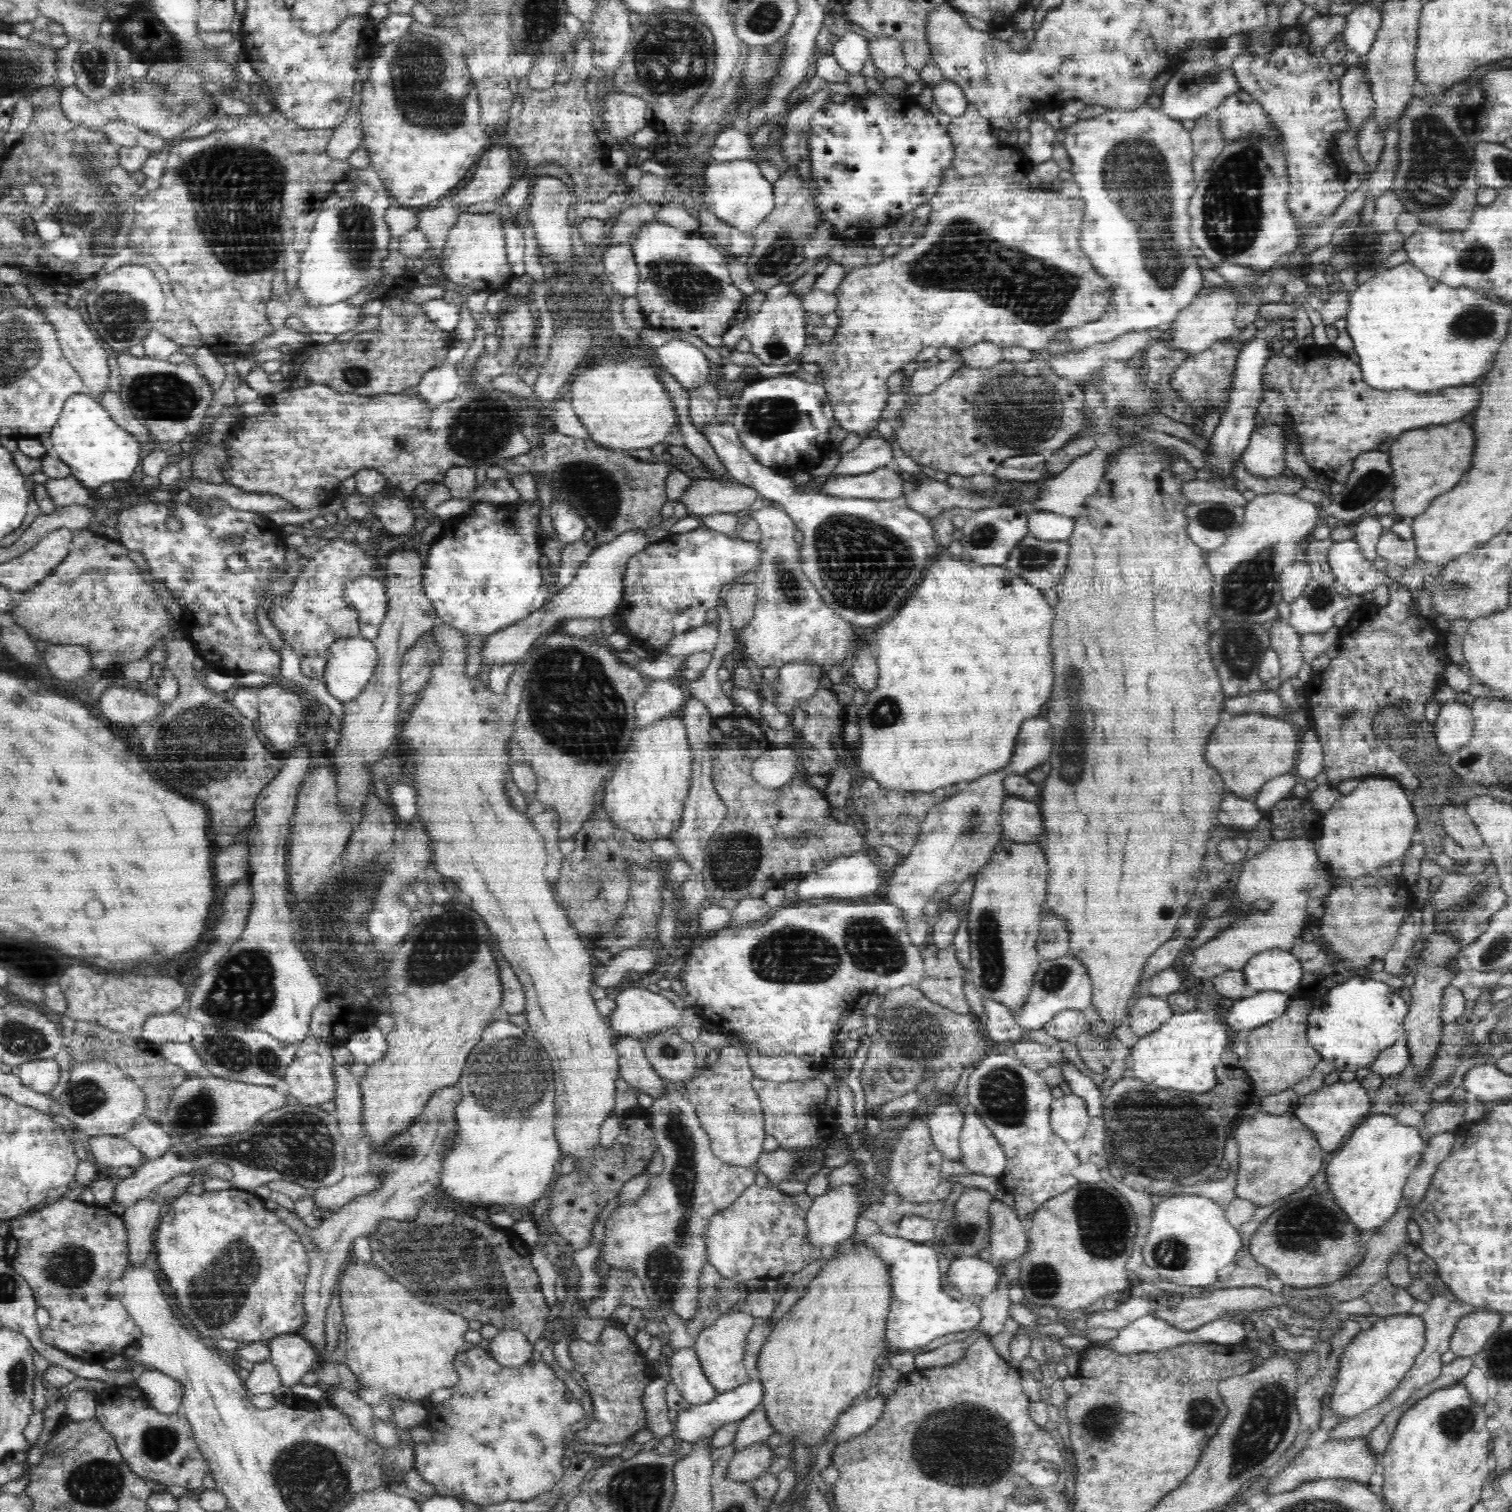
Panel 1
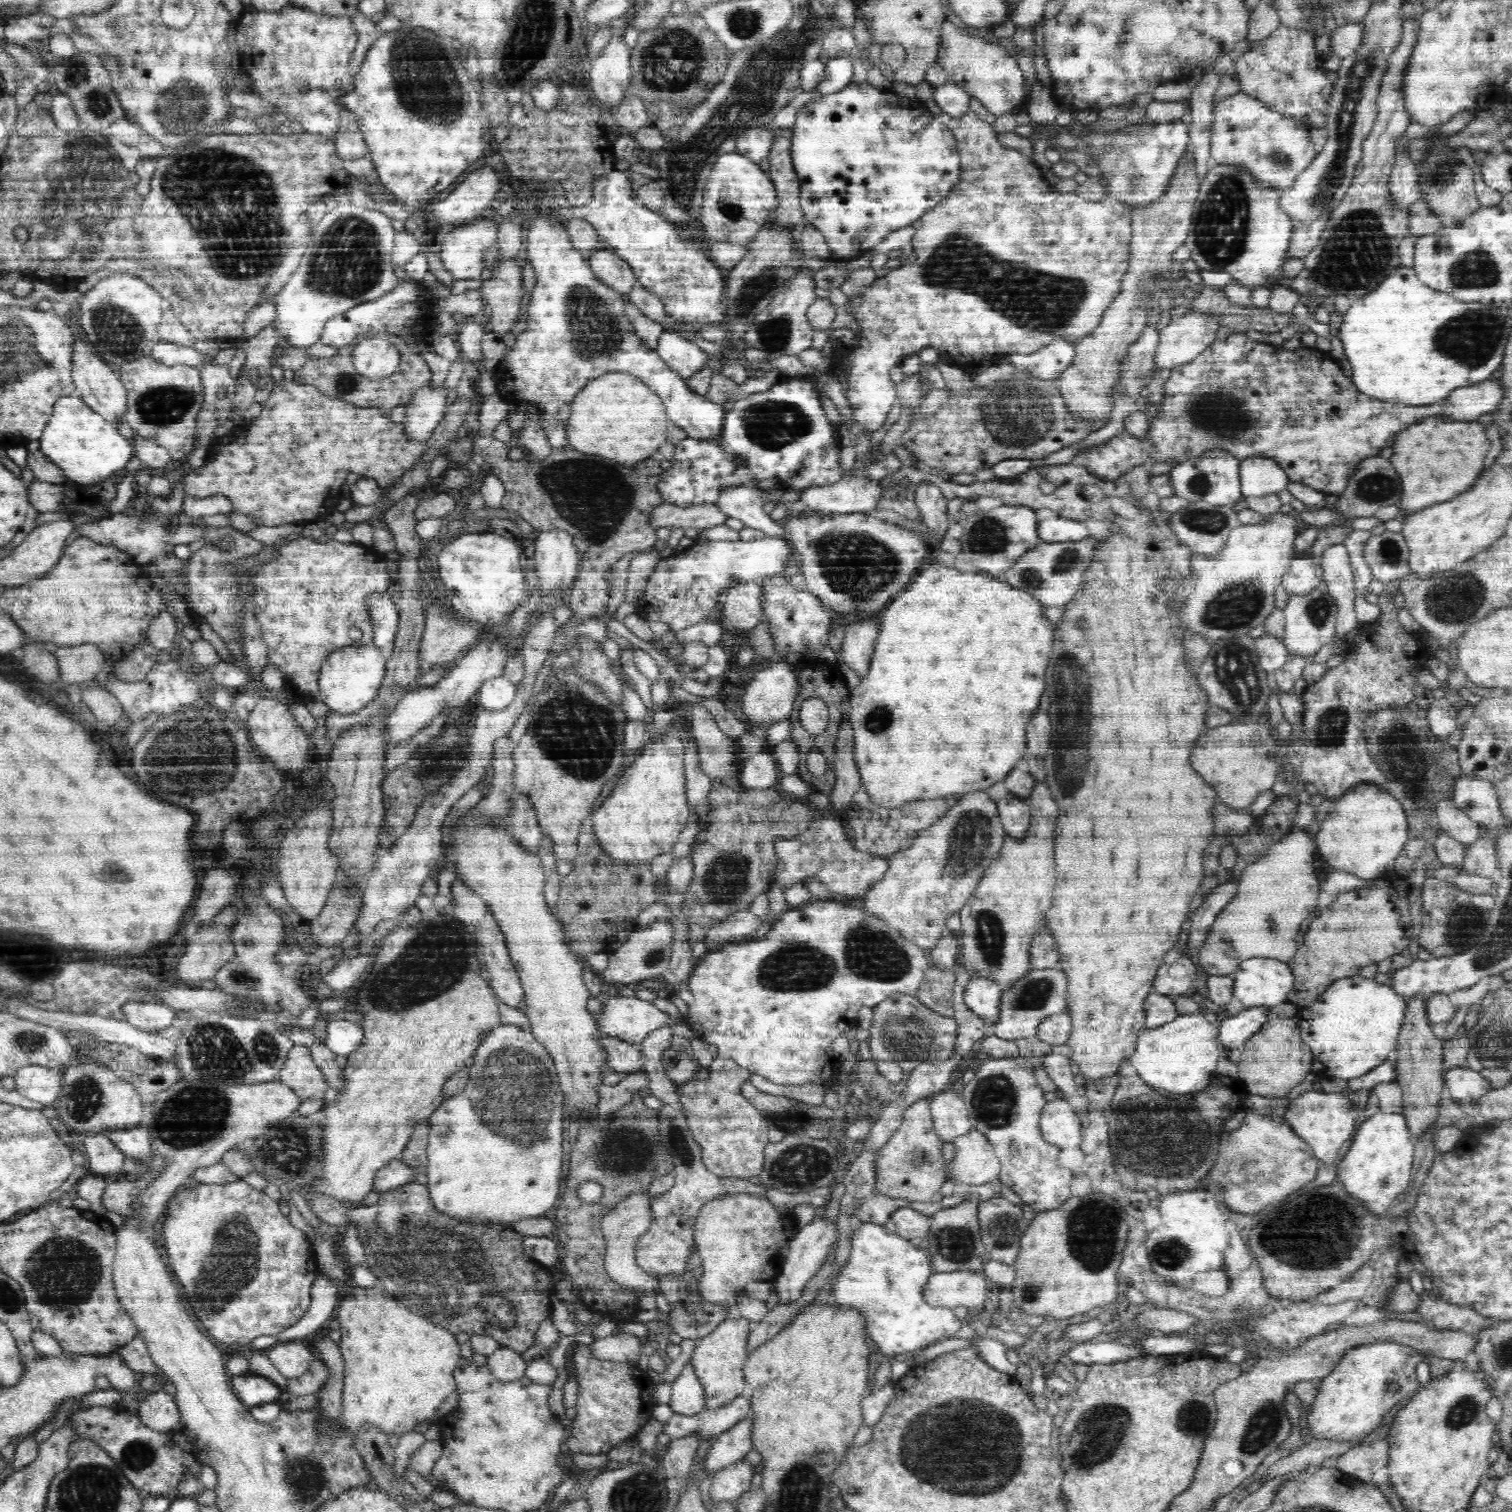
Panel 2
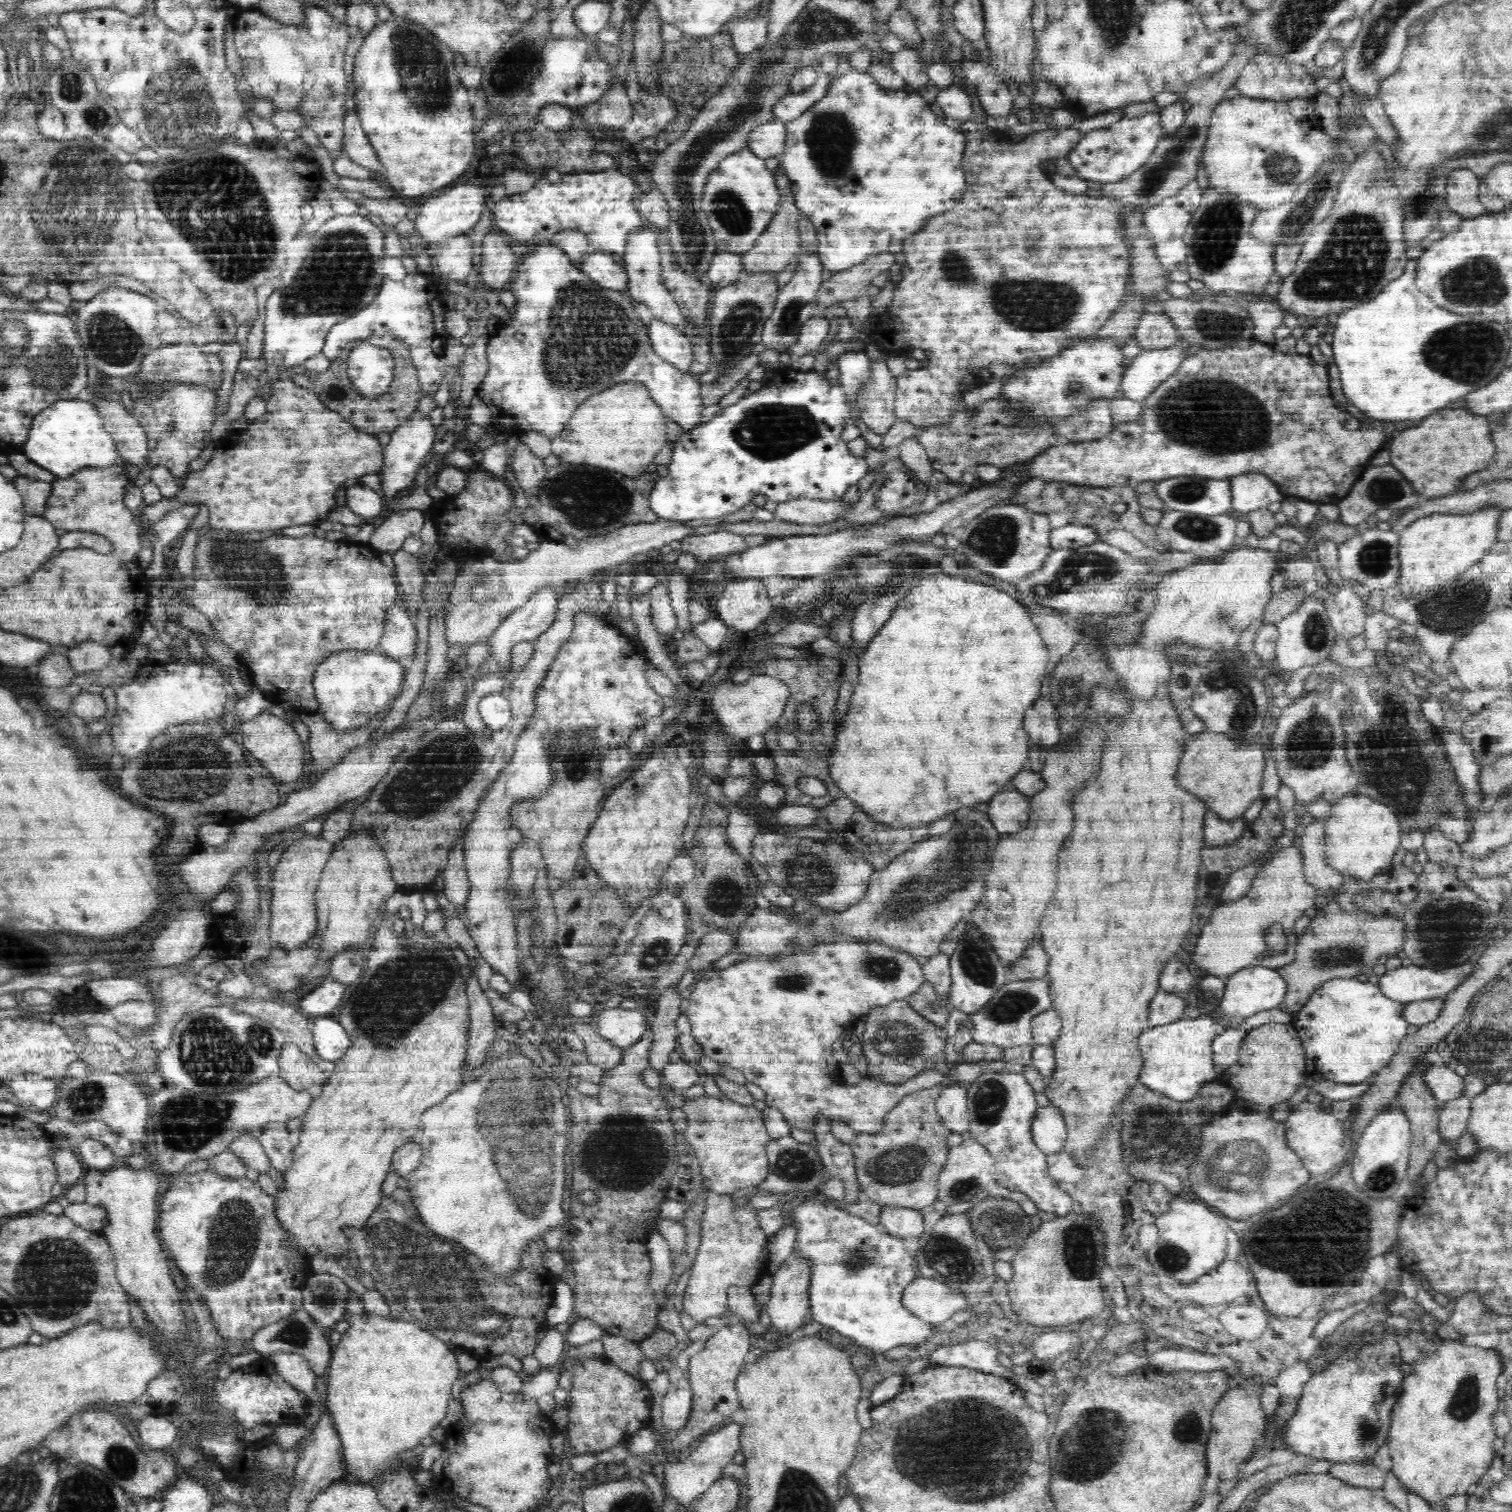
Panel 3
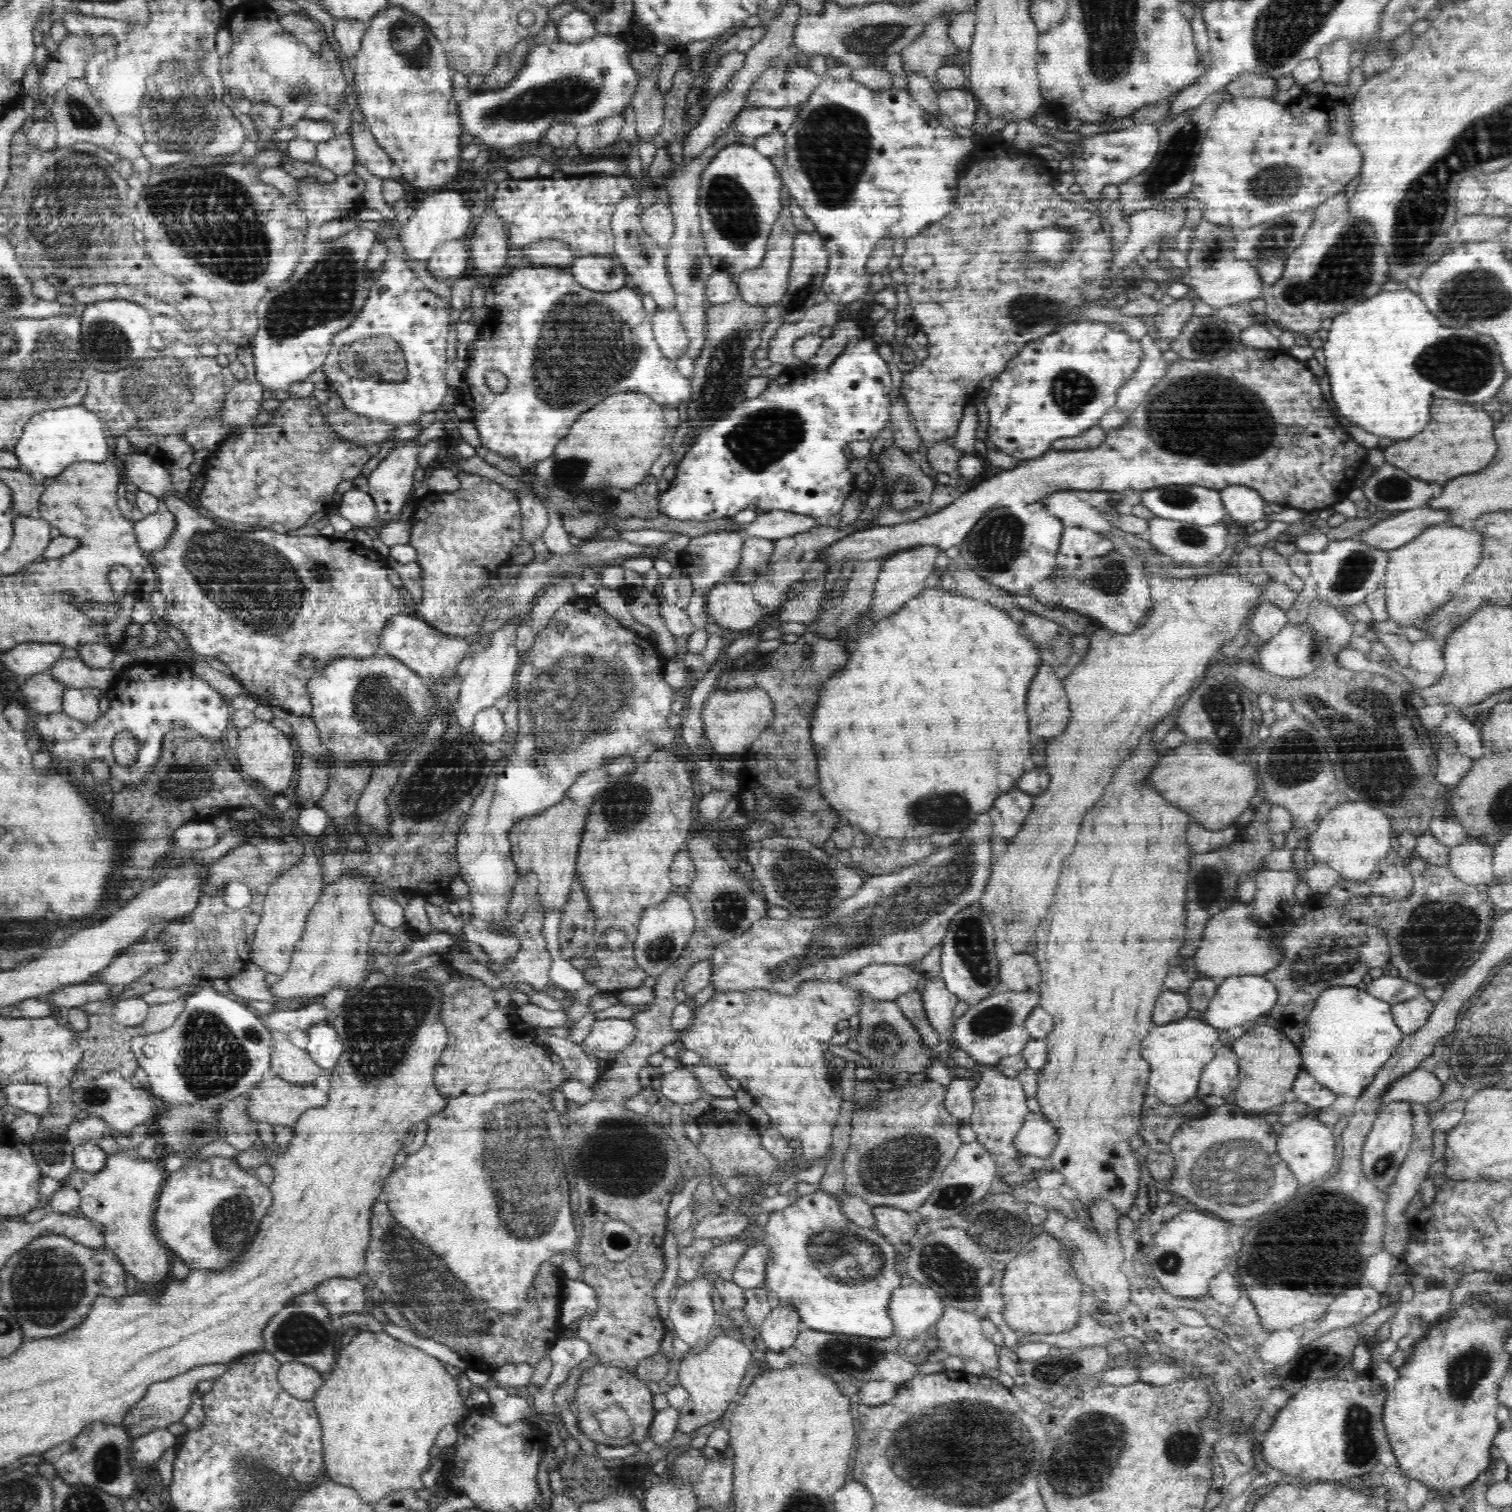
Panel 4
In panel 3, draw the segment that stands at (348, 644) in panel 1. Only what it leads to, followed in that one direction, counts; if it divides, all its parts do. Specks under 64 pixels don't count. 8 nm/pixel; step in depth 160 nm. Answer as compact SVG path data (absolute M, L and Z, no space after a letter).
M346 650L334 653L325 658L316 669L313 678L314 693L319 703L316 711L332 725L332 729L340 733L350 733L355 729L362 729L383 711L390 711L394 702L403 692L406 667L402 662L388 657L381 651Z

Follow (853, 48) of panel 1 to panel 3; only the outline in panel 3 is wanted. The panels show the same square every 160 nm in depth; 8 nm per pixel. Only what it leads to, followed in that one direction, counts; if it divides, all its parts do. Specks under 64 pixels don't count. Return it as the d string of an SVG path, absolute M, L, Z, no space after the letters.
M854 68L842 75L820 73L812 88L796 94L788 93L774 104L773 120L783 122L787 132L784 150L779 156L779 165L774 171L781 170L789 178L796 207L816 228L816 233L818 233L818 252L816 254L823 264L826 275L832 276L838 272L849 270L870 256L887 252L892 240L908 238L910 234L918 232L928 218L938 216L938 214L954 208L954 204L958 204L966 186L965 172L962 166L962 159L966 150L966 137L962 131L948 126L945 123L945 118L934 114L929 105L918 93L909 93L907 88L898 91L882 88L868 71L859 72Z

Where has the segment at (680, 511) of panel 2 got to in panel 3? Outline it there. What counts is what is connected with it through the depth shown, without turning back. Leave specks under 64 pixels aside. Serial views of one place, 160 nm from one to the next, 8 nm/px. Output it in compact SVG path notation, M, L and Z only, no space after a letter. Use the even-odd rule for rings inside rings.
M658 517L656 522L646 522L628 525L619 528L617 531L601 537L588 537L577 539L576 546L572 547L563 542L541 541L537 550L530 551L519 562L495 561L489 558L481 564L475 563L468 570L460 571L455 583L450 588L448 604L444 616L444 634L449 644L476 644L484 642L497 626L514 609L520 608L538 588L562 588L567 590L570 586L580 582L584 576L588 576L594 570L602 570L614 564L628 562L632 556L640 552L648 552L650 549L662 548L674 540L692 535L692 527L683 525L680 520L662 520ZM490 572L500 572L501 580L504 580L504 591L497 596L497 599L490 599L486 603L472 602L470 598L470 586L472 582L478 581L480 576L488 576Z

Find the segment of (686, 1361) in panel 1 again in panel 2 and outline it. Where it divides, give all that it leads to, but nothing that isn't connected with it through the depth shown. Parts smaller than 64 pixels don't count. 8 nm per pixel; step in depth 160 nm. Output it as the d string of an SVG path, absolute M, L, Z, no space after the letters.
M691 1360L674 1380L670 1394L670 1401L667 1404L675 1414L694 1416L705 1408L704 1387L696 1376Z

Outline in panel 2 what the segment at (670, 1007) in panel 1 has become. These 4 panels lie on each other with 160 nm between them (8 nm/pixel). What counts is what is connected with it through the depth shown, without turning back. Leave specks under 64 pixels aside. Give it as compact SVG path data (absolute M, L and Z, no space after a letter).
M614 996L600 1010L598 1026L606 1036L630 1043L641 1043L657 1028L672 1026L672 1019L654 1003L637 997Z

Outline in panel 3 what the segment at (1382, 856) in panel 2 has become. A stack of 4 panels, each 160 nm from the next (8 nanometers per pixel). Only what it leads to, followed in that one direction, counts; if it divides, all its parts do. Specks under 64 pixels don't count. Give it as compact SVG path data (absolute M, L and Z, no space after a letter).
M1346 794L1332 805L1330 815L1325 820L1326 862L1347 878L1372 880L1392 865L1392 857L1401 846L1402 833L1393 809L1370 800L1368 796Z

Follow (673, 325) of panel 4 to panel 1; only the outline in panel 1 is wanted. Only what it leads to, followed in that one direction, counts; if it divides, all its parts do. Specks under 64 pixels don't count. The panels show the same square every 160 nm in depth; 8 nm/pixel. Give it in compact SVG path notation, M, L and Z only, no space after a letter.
M672 339L657 348L657 354L662 368L666 368L686 393L709 382L711 362L689 342Z

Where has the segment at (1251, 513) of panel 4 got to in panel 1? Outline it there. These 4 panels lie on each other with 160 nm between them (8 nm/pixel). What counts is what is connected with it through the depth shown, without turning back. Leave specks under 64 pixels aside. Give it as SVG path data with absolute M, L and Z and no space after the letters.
M1270 422L1262 428L1255 428L1241 456L1241 463L1252 476L1260 478L1282 476L1286 468L1285 443L1285 434L1281 426Z

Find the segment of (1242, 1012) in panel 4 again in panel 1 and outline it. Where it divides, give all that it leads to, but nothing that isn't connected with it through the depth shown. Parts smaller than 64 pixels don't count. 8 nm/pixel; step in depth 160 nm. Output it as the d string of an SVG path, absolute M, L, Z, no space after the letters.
M1270 948L1270 950L1259 952L1242 969L1246 977L1246 985L1254 992L1273 990L1274 992L1291 993L1298 988L1304 974L1300 959L1294 956L1289 949L1280 948Z

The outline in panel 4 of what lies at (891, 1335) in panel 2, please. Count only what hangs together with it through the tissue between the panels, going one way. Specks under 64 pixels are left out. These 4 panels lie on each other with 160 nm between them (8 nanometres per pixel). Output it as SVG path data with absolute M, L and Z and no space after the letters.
M820 1190L802 1196L782 1211L773 1211L763 1229L760 1242L768 1247L764 1282L778 1305L798 1308L803 1327L870 1339L888 1339L896 1333L889 1314L889 1302L895 1288L906 1281L897 1269L897 1246L876 1229L854 1224L842 1213L838 1195Z

